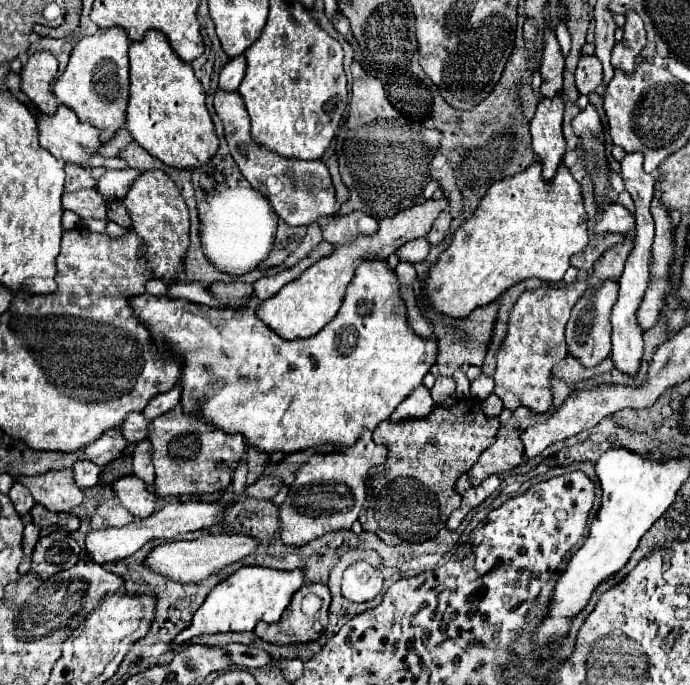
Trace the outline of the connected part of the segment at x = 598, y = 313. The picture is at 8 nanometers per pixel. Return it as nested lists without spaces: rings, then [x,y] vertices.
[[[604,281],[600,289],[588,289],[584,297],[574,305],[572,317],[566,327],[568,353],[576,357],[584,367],[596,367],[606,357],[610,357],[610,311],[618,297],[618,285],[614,281]]]

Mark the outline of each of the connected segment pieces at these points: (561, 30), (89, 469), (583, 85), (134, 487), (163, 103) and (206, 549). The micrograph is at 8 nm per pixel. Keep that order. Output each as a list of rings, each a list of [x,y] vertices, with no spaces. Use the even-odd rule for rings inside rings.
[[[558,25],[556,27],[556,37],[558,37],[558,43],[560,43],[560,49],[562,49],[562,55],[566,57],[568,51],[570,51],[570,33],[564,25]]]
[[[78,461],[74,465],[74,479],[76,479],[76,485],[80,485],[80,489],[98,485],[100,473],[102,473],[102,467],[92,465],[92,461]]]
[[[582,55],[576,67],[576,87],[582,95],[596,91],[602,85],[602,63],[598,57]]]
[[[134,475],[122,477],[116,483],[112,483],[112,489],[118,497],[118,501],[134,515],[134,517],[150,517],[154,513],[154,505],[156,505],[156,495],[152,493],[152,489],[148,489],[144,485],[144,481],[136,479]]]
[[[148,31],[142,41],[130,45],[130,99],[126,129],[130,131],[134,141],[152,157],[176,169],[198,169],[218,153],[220,141],[214,133],[214,123],[206,109],[206,93],[196,79],[194,69],[188,63],[180,61],[180,57],[172,51],[170,43],[160,31]]]
[[[206,533],[196,541],[174,541],[174,543],[164,543],[160,547],[152,549],[152,553],[146,559],[146,565],[150,569],[154,569],[156,573],[170,577],[174,581],[198,583],[198,581],[204,581],[214,571],[240,561],[242,557],[252,553],[256,549],[256,545],[258,545],[258,541],[254,541],[252,537],[246,537],[246,535],[210,535],[210,533]]]

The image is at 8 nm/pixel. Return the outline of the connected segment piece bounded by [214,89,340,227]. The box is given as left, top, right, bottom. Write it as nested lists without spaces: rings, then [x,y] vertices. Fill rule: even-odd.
[[[218,89],[214,95],[214,109],[224,123],[226,141],[228,141],[230,155],[234,157],[236,165],[240,167],[240,171],[248,179],[248,183],[272,203],[272,207],[280,219],[284,219],[290,227],[296,227],[296,225],[310,225],[320,215],[330,217],[330,215],[338,213],[340,205],[334,199],[334,185],[332,185],[326,165],[320,159],[300,161],[300,159],[292,159],[292,157],[280,157],[278,153],[264,149],[264,145],[256,145],[256,141],[252,141],[252,137],[250,137],[250,117],[248,117],[248,111],[244,109],[240,93],[228,93],[228,91]],[[270,177],[276,177],[282,183],[282,189],[278,193],[268,191],[266,181]]]

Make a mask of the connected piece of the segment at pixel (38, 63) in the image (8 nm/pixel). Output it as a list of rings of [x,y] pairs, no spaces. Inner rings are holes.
[[[36,51],[30,55],[26,65],[20,71],[22,83],[20,91],[30,97],[30,101],[42,113],[56,113],[56,97],[52,93],[52,83],[58,73],[58,61],[50,51]]]

